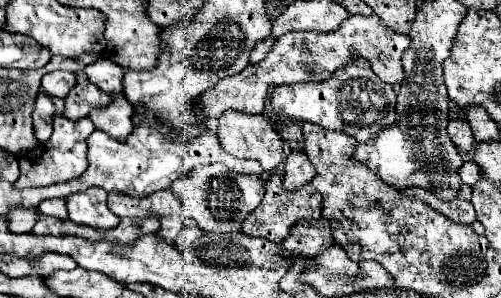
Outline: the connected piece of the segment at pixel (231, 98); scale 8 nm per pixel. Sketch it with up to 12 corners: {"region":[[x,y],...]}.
{"region":[[372,16],[290,32],[198,96],[202,114],[262,114],[266,86],[320,82],[352,56],[404,78],[408,35]]}

